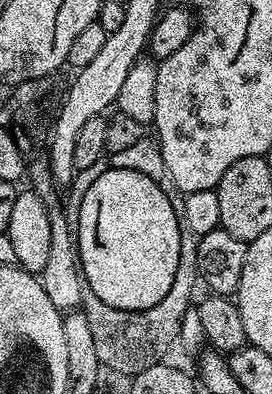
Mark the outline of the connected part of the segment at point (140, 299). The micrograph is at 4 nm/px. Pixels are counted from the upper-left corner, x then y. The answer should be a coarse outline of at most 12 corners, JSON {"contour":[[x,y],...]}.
{"contour":[[105,168],[75,218],[103,304],[142,310],[174,283],[177,222],[155,180]]}

